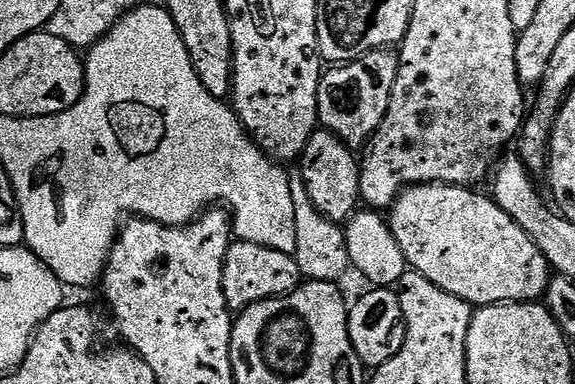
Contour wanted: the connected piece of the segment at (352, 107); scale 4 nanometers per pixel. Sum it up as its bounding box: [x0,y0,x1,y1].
[318,48,398,147]

